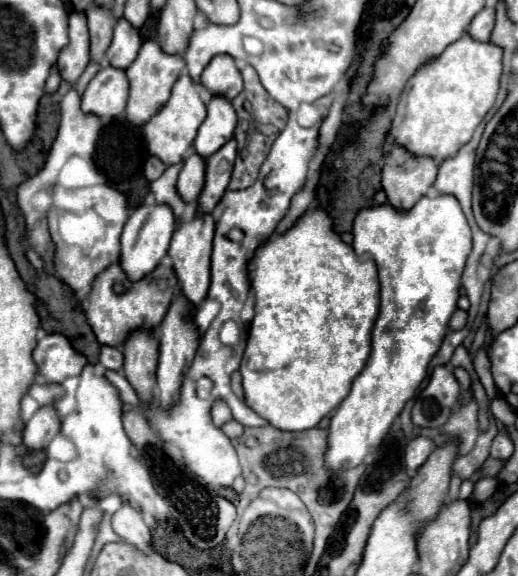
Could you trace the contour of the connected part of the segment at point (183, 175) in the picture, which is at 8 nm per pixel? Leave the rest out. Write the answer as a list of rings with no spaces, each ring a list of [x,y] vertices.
[[[192,153],[184,165],[182,165],[182,171],[178,175],[178,195],[182,197],[184,203],[192,203],[198,199],[202,187],[204,187],[204,167],[206,167],[206,161]]]

